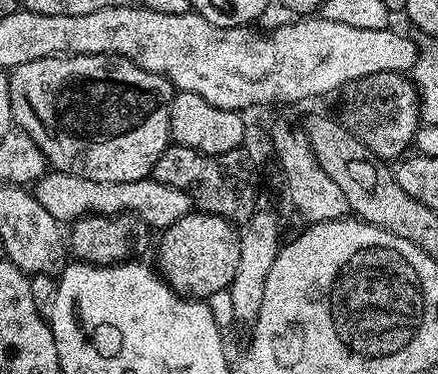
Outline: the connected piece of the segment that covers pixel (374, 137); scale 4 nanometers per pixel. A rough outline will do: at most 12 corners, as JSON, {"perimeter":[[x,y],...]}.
{"perimeter":[[384,71],[353,83],[341,121],[398,160],[422,122],[417,86]]}

